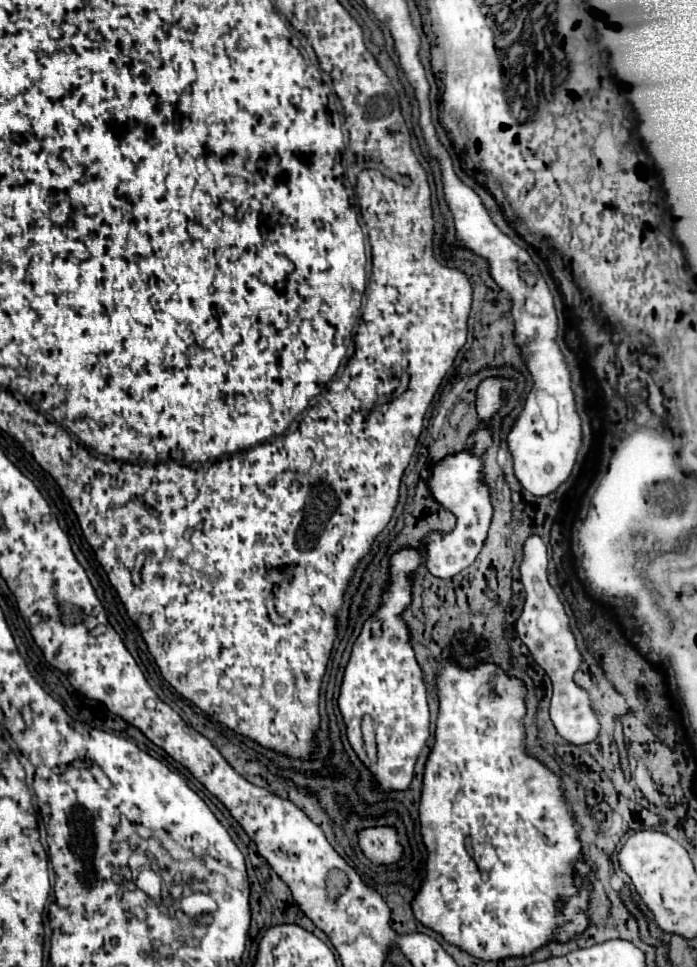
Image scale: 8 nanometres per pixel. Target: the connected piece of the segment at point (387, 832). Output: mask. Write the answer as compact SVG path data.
M368 828L360 832L362 852L376 864L388 864L402 858L402 846L398 844L392 828Z

